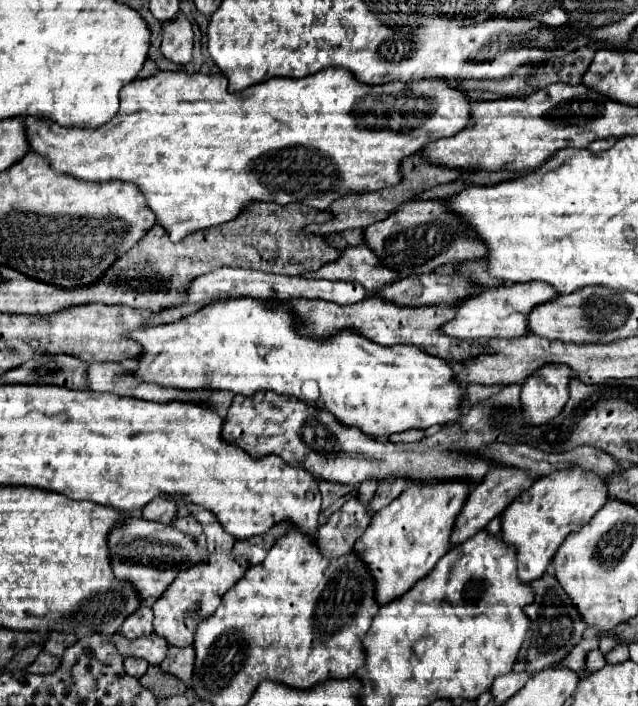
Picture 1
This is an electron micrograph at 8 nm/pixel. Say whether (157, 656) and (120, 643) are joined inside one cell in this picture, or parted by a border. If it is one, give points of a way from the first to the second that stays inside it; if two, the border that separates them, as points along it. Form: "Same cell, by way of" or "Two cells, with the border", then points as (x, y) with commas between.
Same cell, by way of (139, 652)

